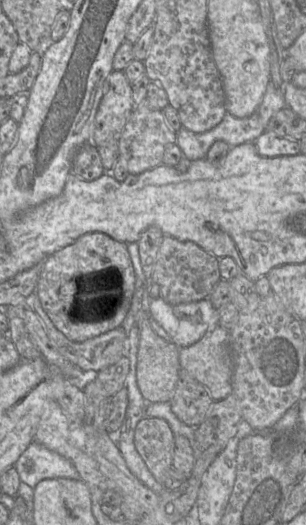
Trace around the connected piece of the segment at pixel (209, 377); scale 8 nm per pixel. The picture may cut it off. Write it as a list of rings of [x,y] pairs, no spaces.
[[[219,324],[208,330],[195,344],[180,348],[179,364],[181,371],[204,385],[214,401],[226,398],[232,393],[232,359],[229,348],[229,332]]]

